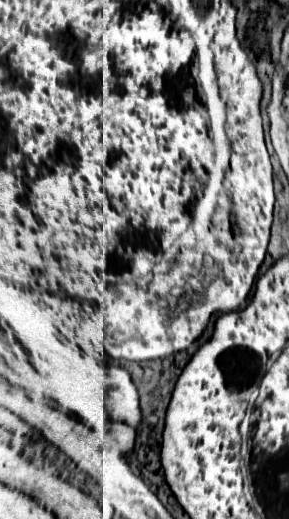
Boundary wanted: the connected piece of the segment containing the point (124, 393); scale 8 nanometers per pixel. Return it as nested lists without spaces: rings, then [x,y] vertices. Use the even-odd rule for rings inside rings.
[[[110,367],[110,389],[106,399],[106,409],[110,419],[118,419],[120,423],[130,423],[130,427],[138,429],[140,423],[140,407],[138,407],[138,391],[130,379],[130,373],[122,367]]]

